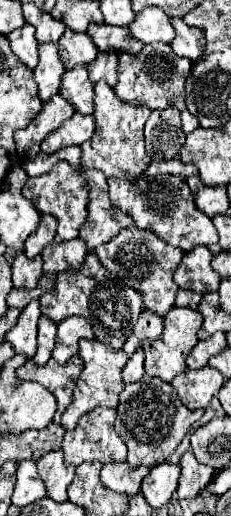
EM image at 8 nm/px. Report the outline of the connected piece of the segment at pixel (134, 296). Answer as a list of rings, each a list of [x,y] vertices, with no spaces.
[[[87,253],[85,263],[79,273],[75,273],[75,271],[59,273],[55,289],[45,293],[39,301],[41,301],[41,313],[47,315],[55,323],[59,323],[67,317],[73,317],[73,315],[85,317],[95,331],[95,339],[99,339],[115,349],[121,349],[123,343],[129,339],[131,327],[143,311],[143,295],[139,295],[139,291],[135,291],[133,287],[119,283],[119,279],[115,279],[99,263],[95,253]]]

